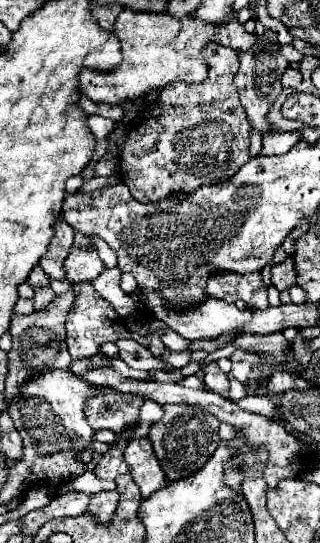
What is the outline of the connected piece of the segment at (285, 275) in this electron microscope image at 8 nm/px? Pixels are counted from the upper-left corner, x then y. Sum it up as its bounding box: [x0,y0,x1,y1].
[272,259,296,289]

